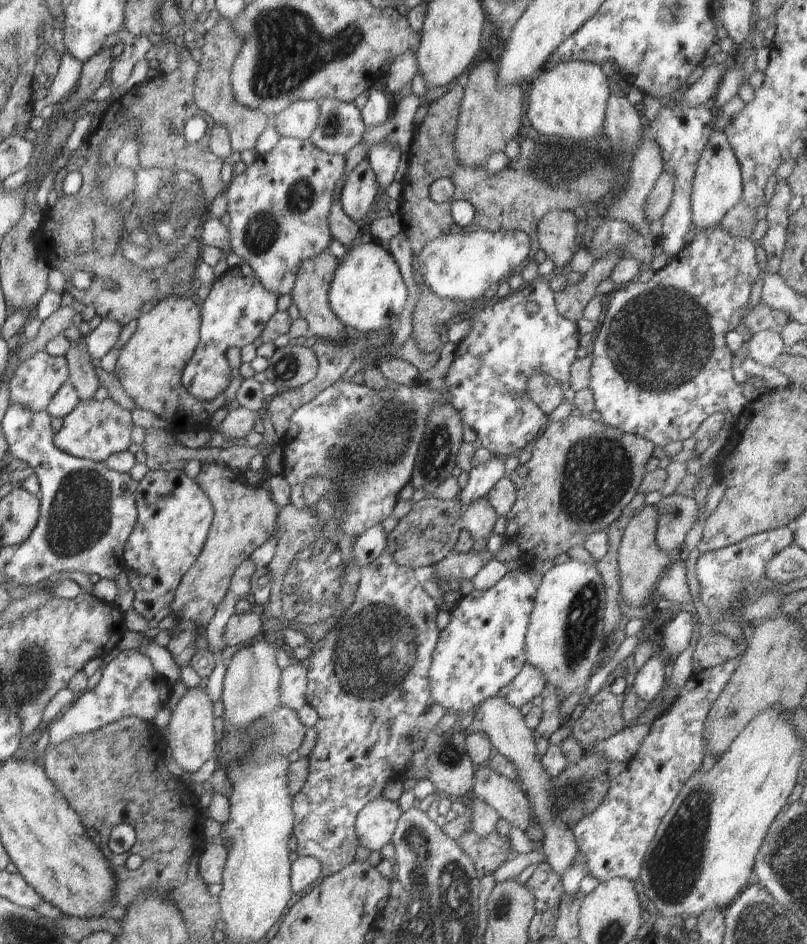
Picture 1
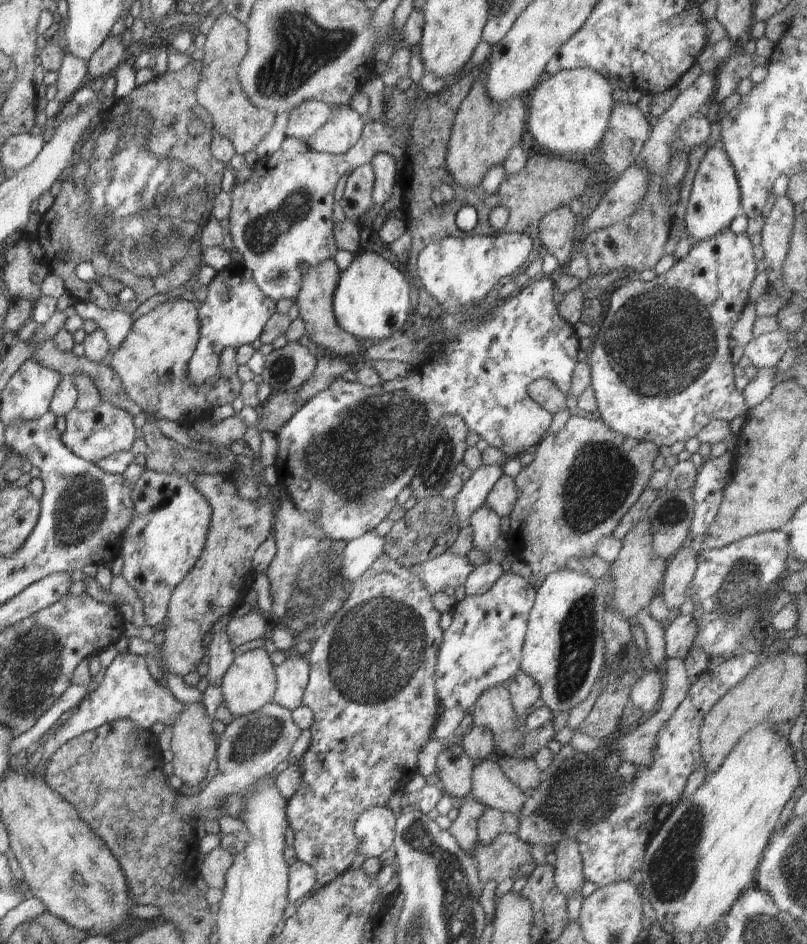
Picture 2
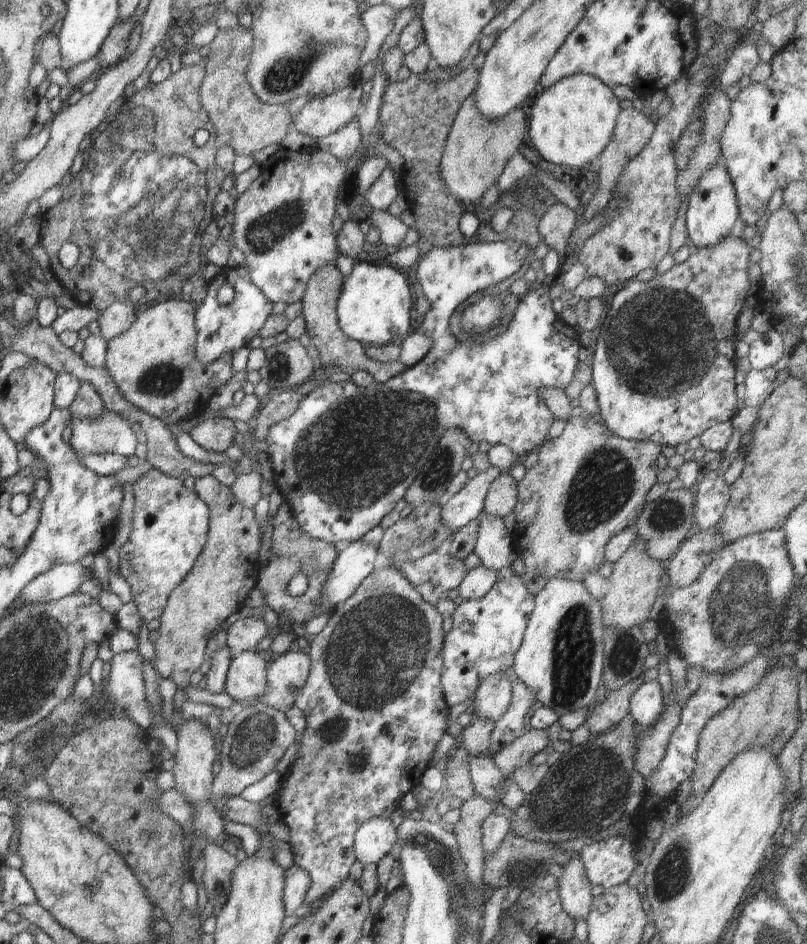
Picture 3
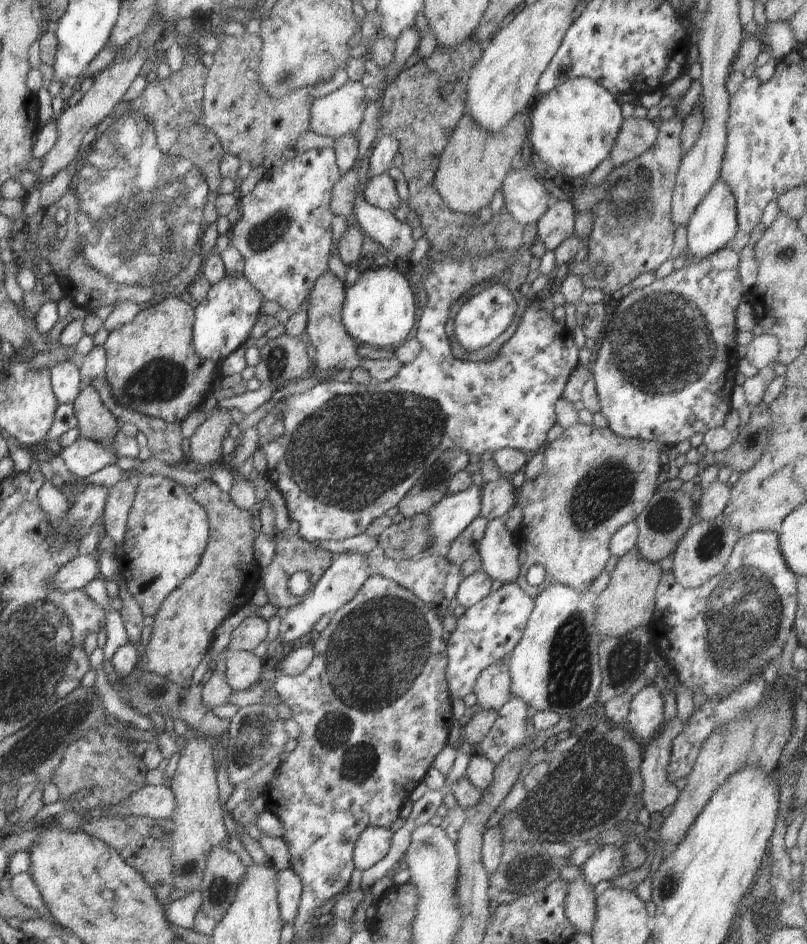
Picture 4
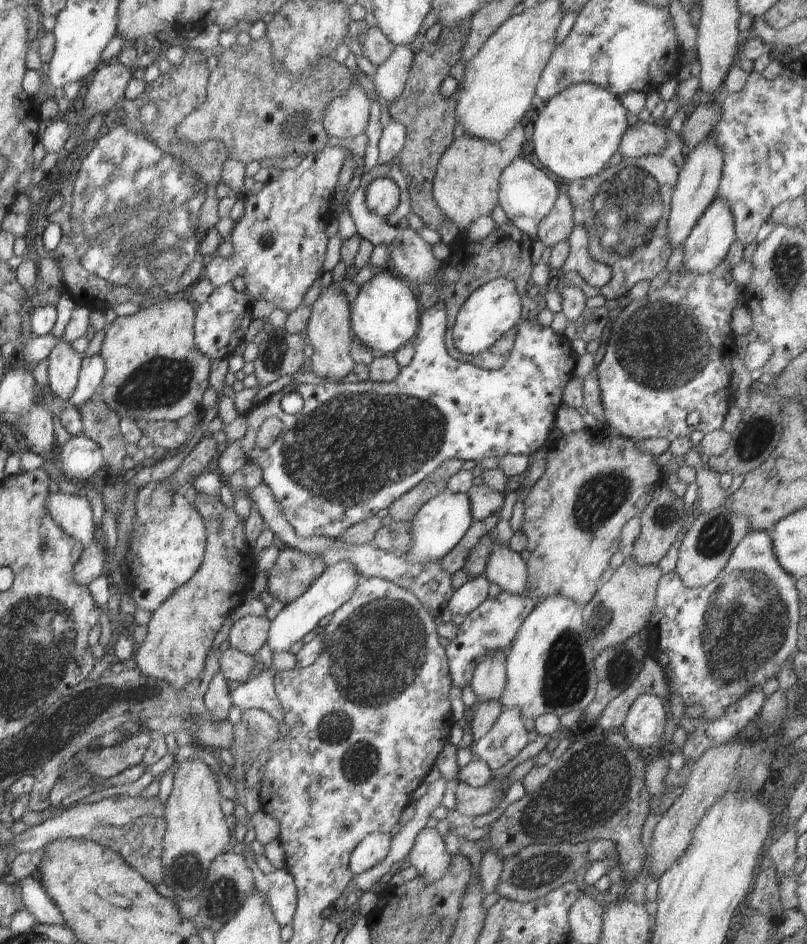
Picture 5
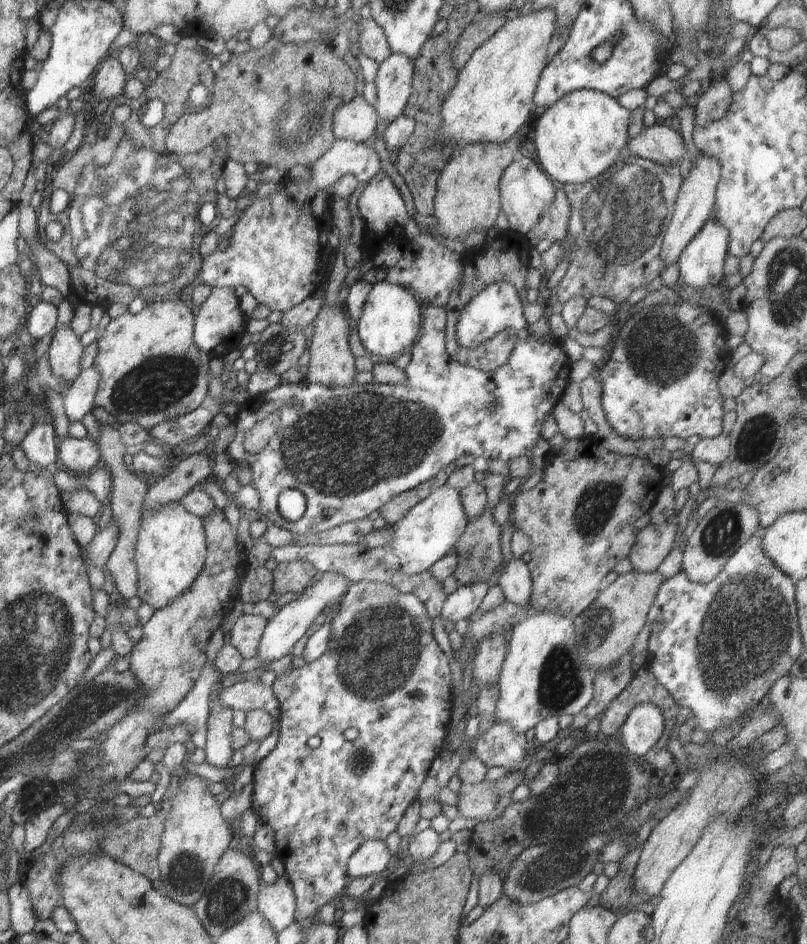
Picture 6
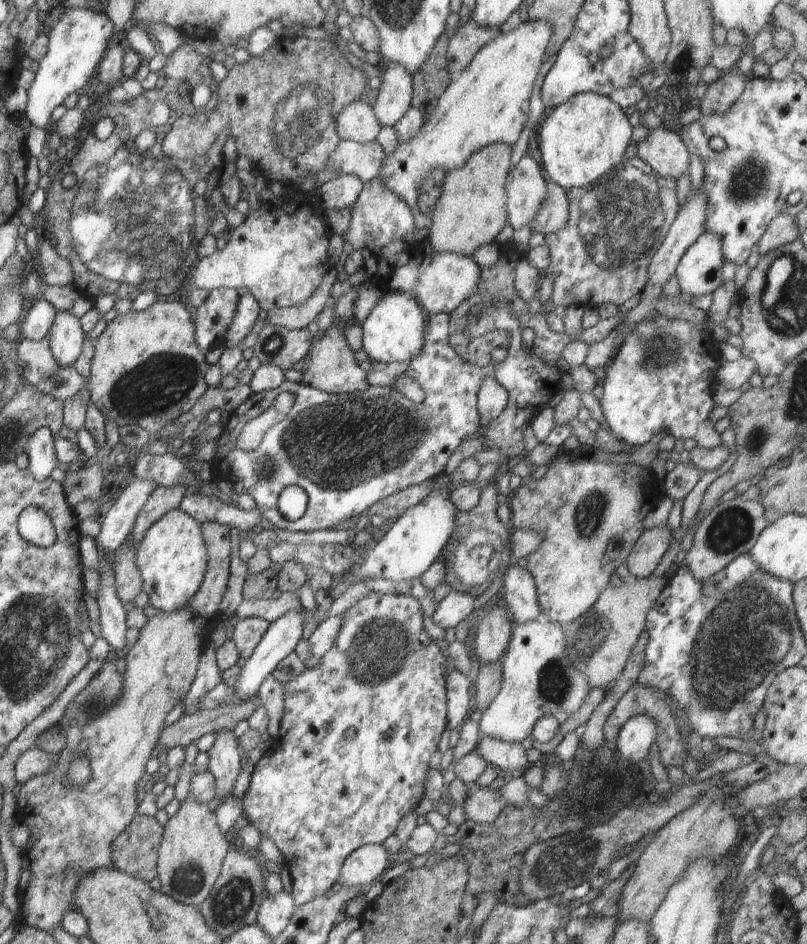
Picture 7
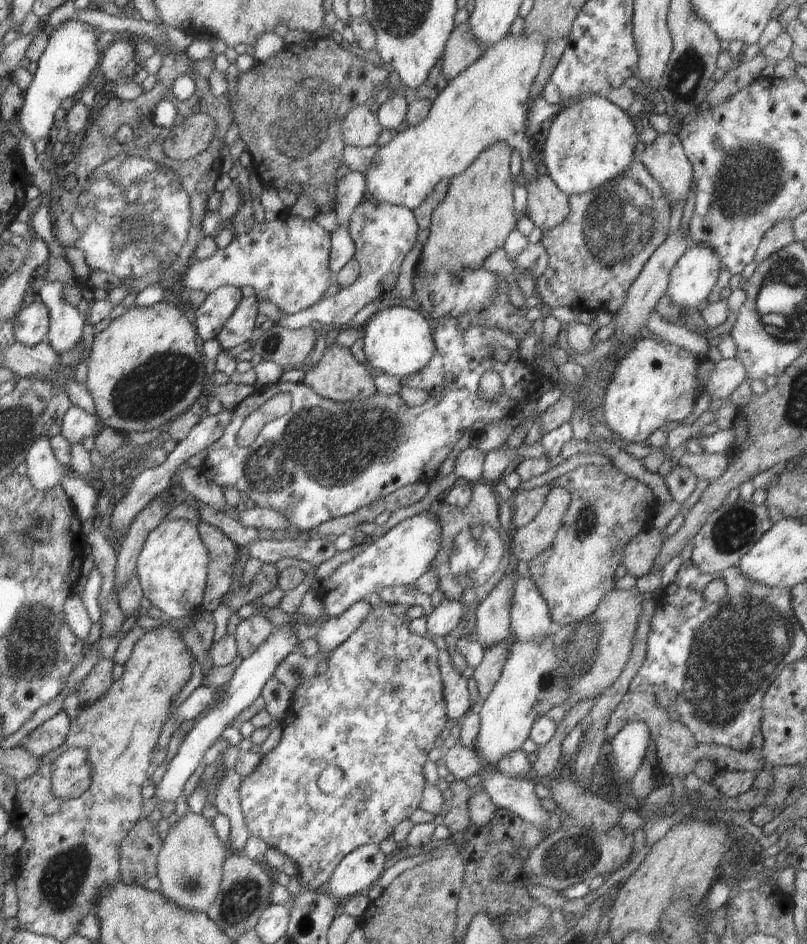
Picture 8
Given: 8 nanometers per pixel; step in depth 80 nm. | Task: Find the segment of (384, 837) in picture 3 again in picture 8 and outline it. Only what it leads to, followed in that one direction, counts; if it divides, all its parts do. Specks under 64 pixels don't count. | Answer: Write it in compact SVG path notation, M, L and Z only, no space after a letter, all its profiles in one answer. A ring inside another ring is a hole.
M378 845L356 848L336 866L324 890L339 901L347 901L371 889L381 878L386 856Z

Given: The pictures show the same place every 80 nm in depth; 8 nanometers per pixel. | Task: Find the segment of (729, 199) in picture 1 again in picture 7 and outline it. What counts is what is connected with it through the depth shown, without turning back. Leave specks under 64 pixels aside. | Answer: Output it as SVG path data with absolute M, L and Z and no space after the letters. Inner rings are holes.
M703 232L682 256L675 271L680 292L699 297L713 294L722 283L725 258L720 238L712 232Z

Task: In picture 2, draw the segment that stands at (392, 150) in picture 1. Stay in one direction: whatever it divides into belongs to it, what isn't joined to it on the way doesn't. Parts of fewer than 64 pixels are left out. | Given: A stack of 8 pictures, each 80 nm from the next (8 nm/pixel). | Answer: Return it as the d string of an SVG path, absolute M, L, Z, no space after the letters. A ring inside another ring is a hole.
M380 152L374 156L371 162L376 176L371 195L373 204L384 206L384 203L390 199L397 178L395 164L395 159L386 152Z

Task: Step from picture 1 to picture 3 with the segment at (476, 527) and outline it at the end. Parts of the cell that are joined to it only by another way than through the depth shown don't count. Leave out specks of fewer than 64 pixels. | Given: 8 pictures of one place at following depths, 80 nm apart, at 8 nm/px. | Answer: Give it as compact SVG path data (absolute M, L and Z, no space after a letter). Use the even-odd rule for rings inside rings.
M482 512L478 520L478 538L475 553L483 565L499 574L510 567L519 555L513 540L507 535L506 526L499 517Z

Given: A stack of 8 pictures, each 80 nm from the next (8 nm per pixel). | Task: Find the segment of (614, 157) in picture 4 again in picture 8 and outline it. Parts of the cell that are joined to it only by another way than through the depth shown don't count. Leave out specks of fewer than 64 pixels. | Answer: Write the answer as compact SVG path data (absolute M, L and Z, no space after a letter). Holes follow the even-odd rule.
M659 135L638 161L652 174L672 209L676 204L686 204L692 190L693 167L686 156L678 135Z

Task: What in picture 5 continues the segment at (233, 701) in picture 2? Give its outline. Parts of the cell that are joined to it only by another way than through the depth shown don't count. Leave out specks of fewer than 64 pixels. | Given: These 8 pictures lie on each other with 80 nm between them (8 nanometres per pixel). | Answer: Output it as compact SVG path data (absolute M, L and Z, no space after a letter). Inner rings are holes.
M231 647L221 654L219 666L225 680L231 686L245 682L261 668L259 663L255 665L251 656Z

